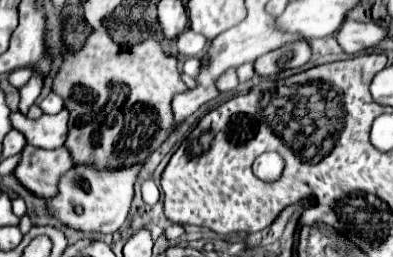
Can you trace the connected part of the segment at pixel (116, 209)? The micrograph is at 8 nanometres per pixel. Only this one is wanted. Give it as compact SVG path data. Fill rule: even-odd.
M74 166L60 179L58 196L48 200L48 208L66 226L80 228L80 230L94 230L94 232L96 230L114 232L124 224L128 216L138 170L140 166L134 166L132 170L122 168L120 172L98 172L96 168L90 168L90 166L82 166L82 168Z

